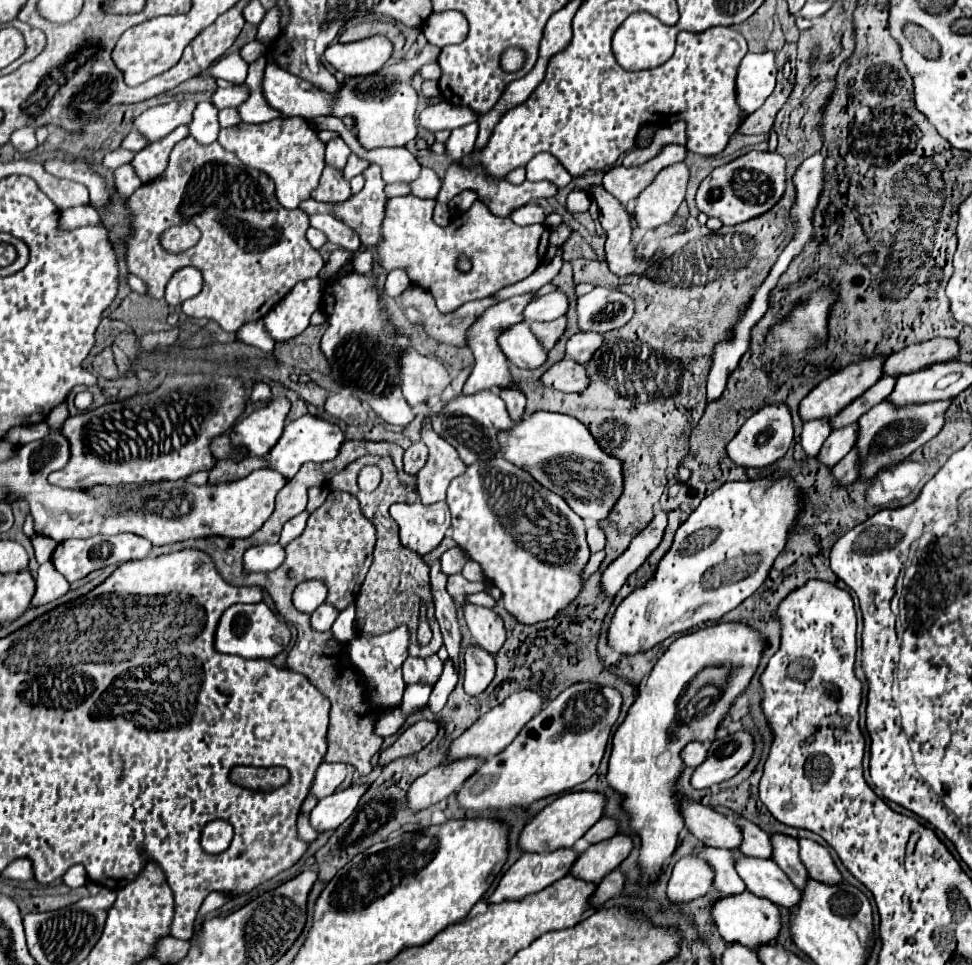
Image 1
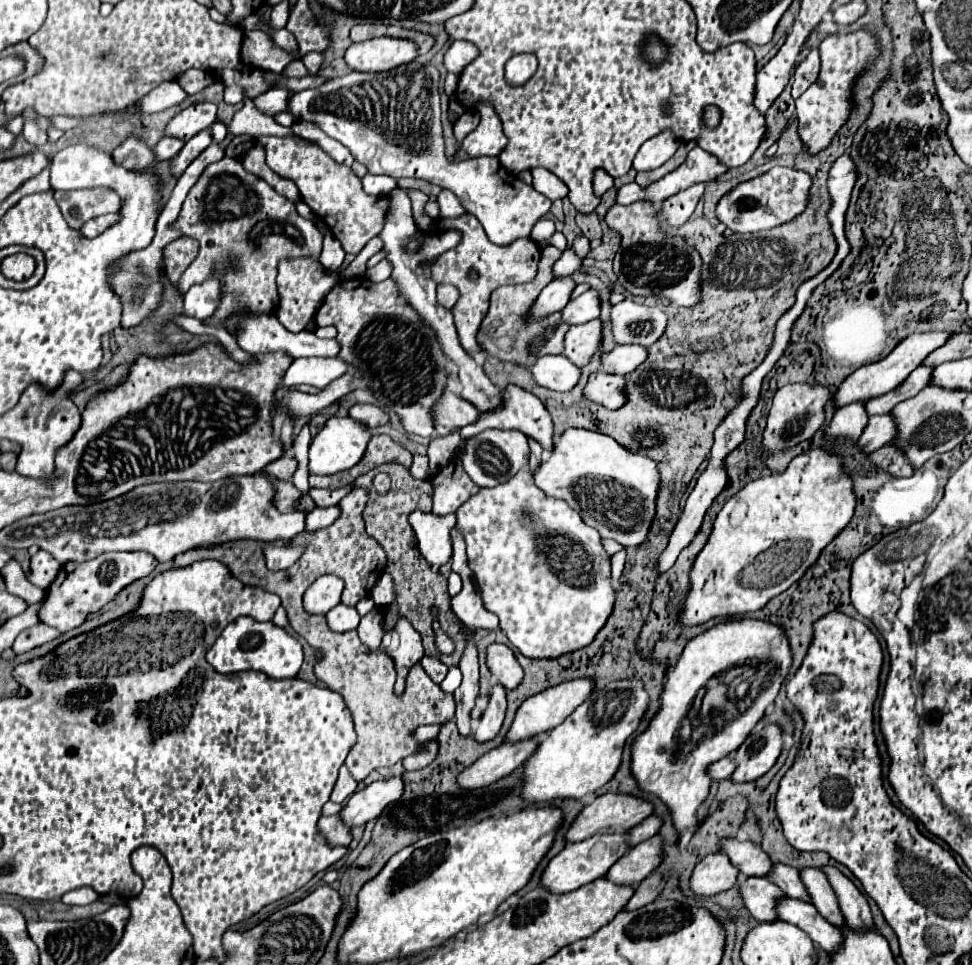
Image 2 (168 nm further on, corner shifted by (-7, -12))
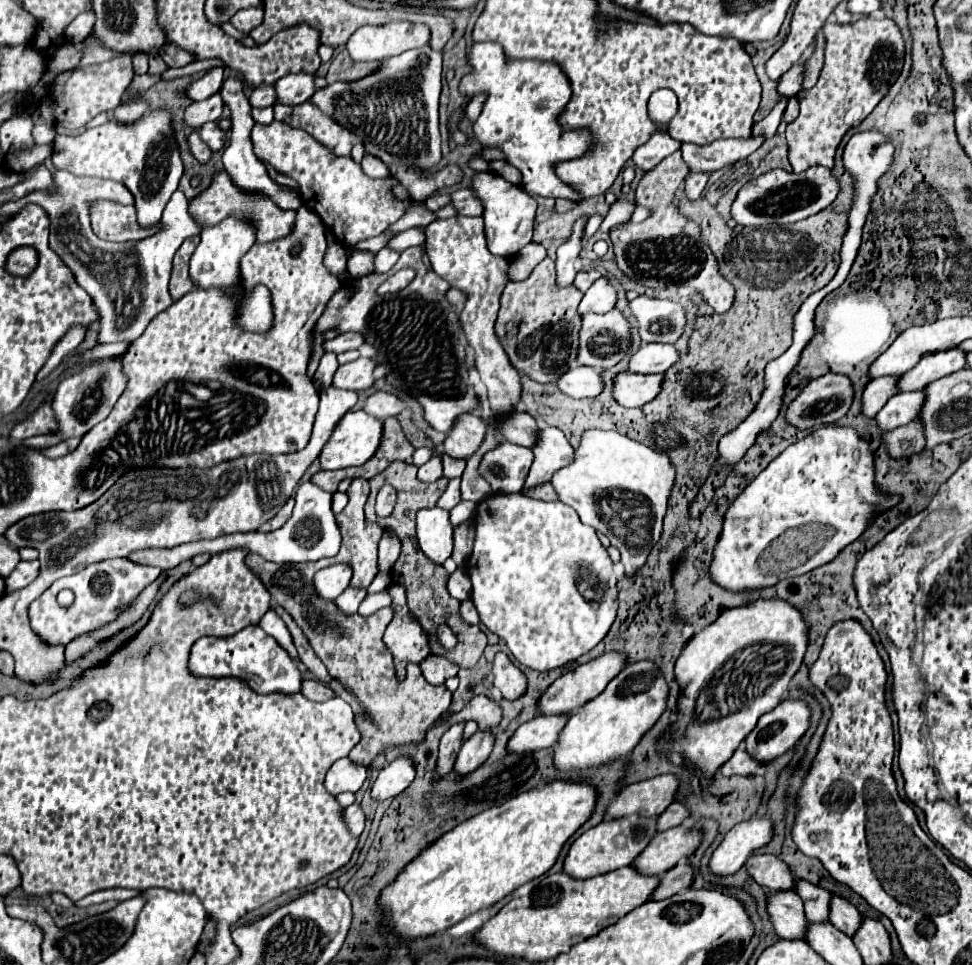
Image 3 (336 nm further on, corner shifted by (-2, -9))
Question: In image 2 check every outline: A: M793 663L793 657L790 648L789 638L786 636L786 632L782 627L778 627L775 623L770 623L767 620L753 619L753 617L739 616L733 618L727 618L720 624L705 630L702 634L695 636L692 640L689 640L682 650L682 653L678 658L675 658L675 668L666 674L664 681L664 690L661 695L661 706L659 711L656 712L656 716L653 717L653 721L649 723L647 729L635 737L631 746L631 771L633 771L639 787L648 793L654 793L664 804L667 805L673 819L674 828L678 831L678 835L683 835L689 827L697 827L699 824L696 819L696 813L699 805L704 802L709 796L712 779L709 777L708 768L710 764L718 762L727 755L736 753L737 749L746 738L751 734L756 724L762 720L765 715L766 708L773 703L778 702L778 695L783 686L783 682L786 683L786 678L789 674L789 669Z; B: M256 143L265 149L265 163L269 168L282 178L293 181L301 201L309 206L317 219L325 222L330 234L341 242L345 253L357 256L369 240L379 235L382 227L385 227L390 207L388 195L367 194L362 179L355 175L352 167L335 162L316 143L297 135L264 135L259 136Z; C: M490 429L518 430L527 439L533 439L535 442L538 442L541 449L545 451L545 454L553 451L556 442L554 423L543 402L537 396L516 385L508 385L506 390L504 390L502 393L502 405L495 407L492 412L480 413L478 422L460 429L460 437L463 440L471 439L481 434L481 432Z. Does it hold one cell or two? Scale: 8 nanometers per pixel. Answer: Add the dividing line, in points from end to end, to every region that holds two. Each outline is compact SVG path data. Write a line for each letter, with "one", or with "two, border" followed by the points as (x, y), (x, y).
A: one
B: one
C: one

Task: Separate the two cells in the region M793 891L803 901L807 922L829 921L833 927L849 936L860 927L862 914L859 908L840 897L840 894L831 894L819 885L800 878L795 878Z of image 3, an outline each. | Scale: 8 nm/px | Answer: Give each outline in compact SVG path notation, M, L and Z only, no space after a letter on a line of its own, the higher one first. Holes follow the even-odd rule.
M795 878L793 891L803 901L807 922L829 921L829 898L831 898L829 891L800 878Z
M831 894L831 898L829 898L828 919L833 927L846 933L846 935L852 936L860 927L861 916L859 908L852 905L851 901L840 897L840 894Z

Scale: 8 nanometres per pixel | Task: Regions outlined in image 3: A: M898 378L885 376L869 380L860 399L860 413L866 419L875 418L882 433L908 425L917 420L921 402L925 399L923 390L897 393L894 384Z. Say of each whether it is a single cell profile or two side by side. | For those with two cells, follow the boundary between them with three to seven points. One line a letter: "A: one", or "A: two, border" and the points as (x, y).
A: two, border (897, 393), (892, 395), (883, 404), (874, 415), (875, 417)

